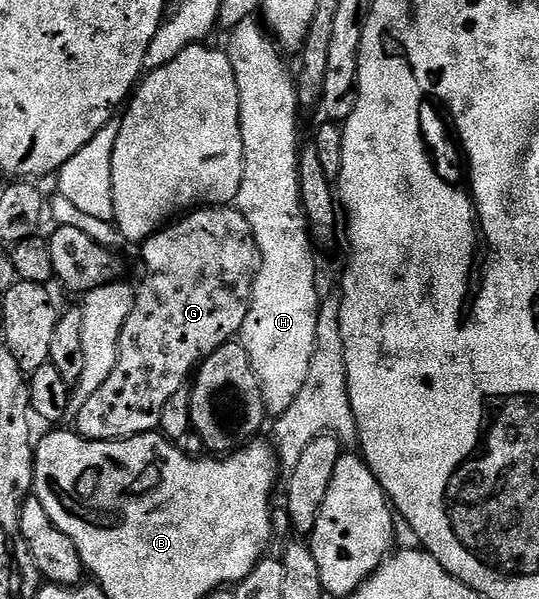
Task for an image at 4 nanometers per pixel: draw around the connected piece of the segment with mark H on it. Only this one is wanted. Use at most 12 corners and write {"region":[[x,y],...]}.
{"region":[[258,18],[225,44],[234,206],[259,251],[237,336],[263,409],[308,376],[320,295],[299,196],[296,80]]}

